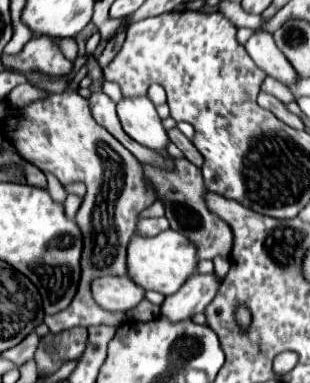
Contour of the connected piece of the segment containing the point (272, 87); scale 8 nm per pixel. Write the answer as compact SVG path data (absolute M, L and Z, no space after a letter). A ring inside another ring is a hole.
M266 77L266 79L264 79L264 83L262 83L262 91L266 91L266 93L278 97L282 103L290 103L290 101L294 101L294 97L292 97L292 93L286 89L286 85L282 85L280 81L276 81L274 77Z

